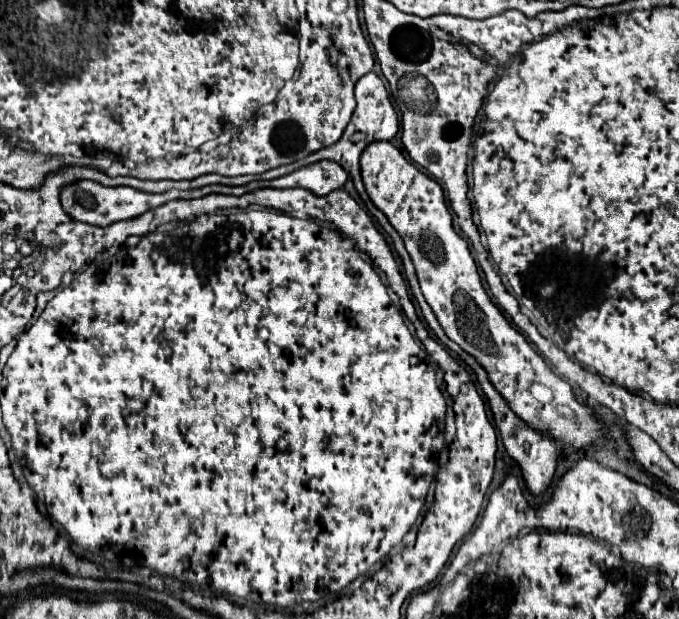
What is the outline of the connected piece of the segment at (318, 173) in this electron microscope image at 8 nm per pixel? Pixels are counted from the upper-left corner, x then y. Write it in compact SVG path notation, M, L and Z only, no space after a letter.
M321 160L317 164L299 168L287 176L275 178L275 180L259 180L245 186L247 192L259 190L259 188L305 188L313 192L315 196L327 196L333 190L343 188L347 182L347 172L331 160Z

